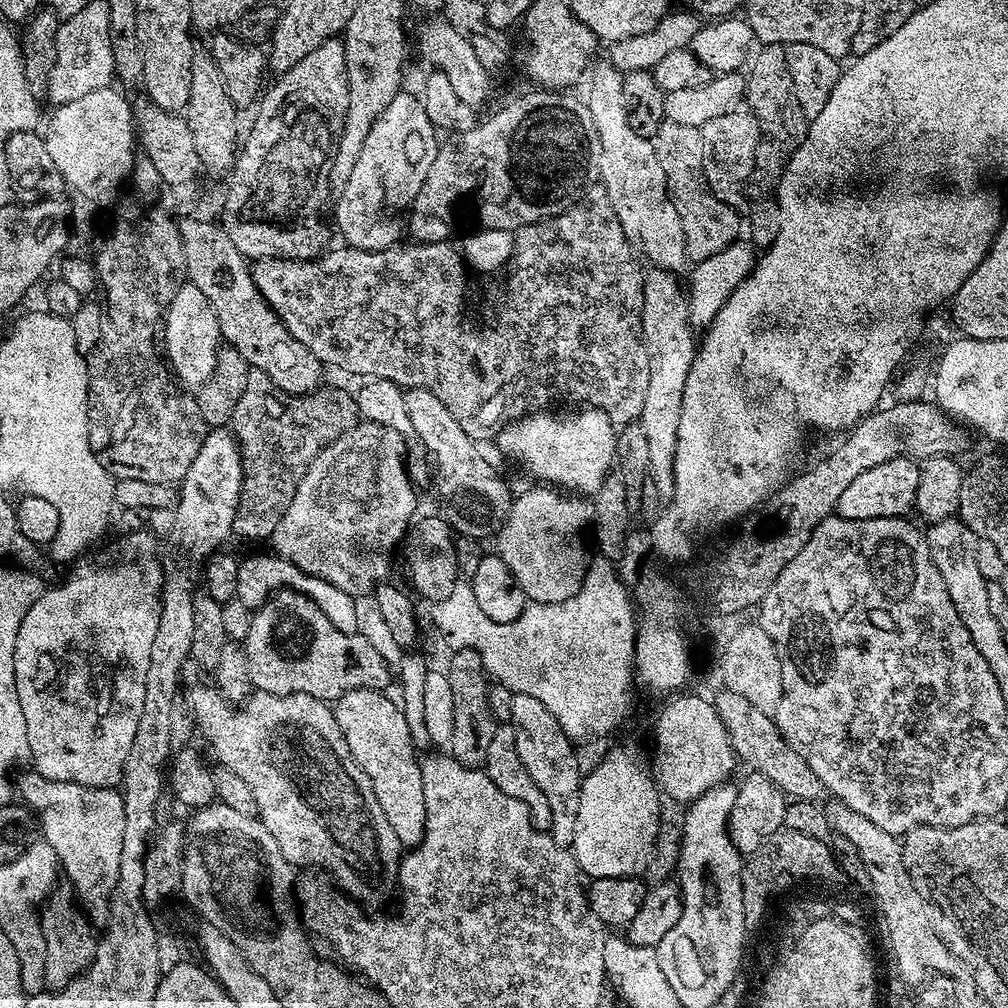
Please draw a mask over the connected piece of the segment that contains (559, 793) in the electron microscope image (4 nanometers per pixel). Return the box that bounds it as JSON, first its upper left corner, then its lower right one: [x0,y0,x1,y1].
[508,694,582,846]

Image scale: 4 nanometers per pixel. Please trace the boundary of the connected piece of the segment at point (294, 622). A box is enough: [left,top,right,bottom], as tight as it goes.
[242,590,389,702]

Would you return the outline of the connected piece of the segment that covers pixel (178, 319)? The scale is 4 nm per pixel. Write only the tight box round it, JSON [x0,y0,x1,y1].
[162,282,222,390]

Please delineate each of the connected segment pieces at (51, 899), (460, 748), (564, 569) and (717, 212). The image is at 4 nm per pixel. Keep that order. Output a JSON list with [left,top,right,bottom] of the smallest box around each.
[[39,882,97,990],[446,649,497,769],[498,486,590,606],[650,119,742,262]]

